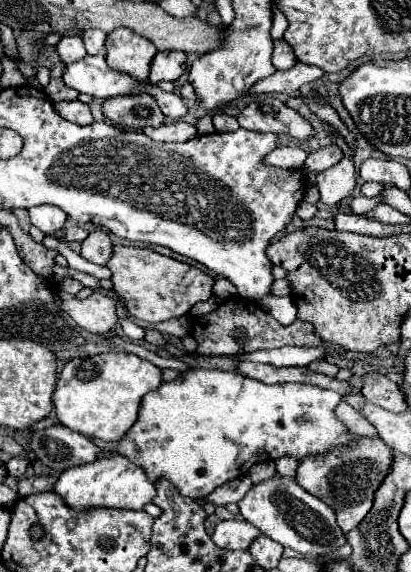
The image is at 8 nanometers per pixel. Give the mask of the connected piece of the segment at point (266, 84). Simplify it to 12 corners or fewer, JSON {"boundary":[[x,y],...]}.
{"boundary":[[297,61],[287,71],[261,79],[247,95],[287,93],[323,75],[319,67]]}

